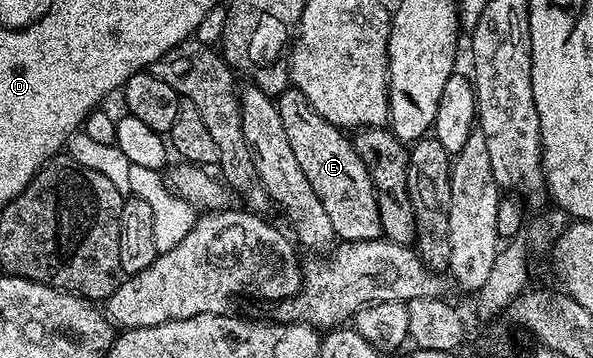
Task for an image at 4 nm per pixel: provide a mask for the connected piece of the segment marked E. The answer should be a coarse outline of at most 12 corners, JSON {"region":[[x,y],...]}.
{"region":[[294,85],[277,106],[336,236],[380,238],[354,142]]}

